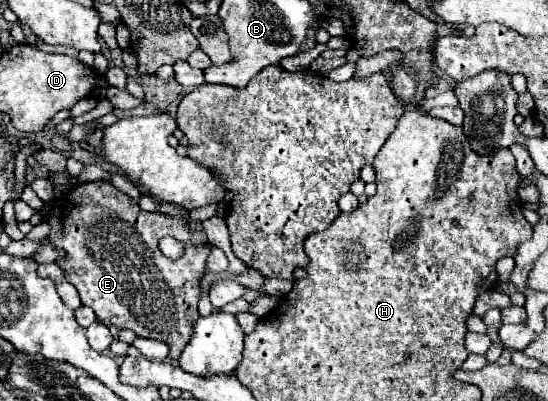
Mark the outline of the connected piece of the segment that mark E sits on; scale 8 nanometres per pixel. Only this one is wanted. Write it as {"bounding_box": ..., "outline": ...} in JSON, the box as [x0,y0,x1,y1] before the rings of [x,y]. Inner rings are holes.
{"bounding_box":[46,183,210,359],"outline":[[[78,183],[72,187],[72,205],[68,201],[68,197],[62,197],[62,199],[54,199],[52,201],[52,211],[50,211],[50,217],[46,219],[48,225],[50,225],[50,233],[48,233],[48,241],[56,247],[56,249],[64,249],[68,253],[68,257],[64,259],[56,259],[56,263],[60,265],[60,269],[64,271],[66,279],[78,289],[80,293],[80,299],[84,305],[92,307],[94,313],[96,313],[96,319],[102,321],[102,323],[110,323],[118,329],[132,329],[138,337],[148,337],[148,339],[158,339],[158,341],[164,341],[168,347],[170,347],[170,357],[172,359],[178,359],[182,349],[188,345],[190,337],[192,337],[192,323],[198,319],[198,301],[200,301],[200,279],[204,277],[206,273],[206,259],[208,259],[208,253],[210,253],[210,247],[208,245],[190,245],[190,229],[188,225],[180,223],[178,219],[174,217],[168,217],[168,215],[162,215],[162,213],[148,213],[148,211],[142,211],[136,203],[132,203],[124,193],[120,193],[118,189],[112,187],[112,183]],[[166,235],[172,235],[174,239],[178,241],[184,241],[184,255],[180,259],[168,259],[160,247],[158,247],[158,241]]]}

